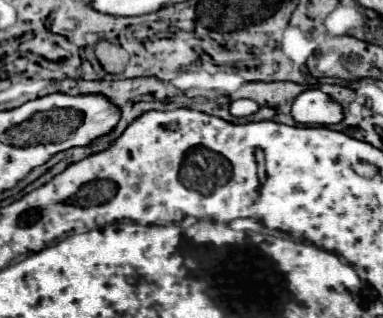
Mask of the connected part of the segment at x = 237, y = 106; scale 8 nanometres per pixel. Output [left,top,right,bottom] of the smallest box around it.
[230,99,260,117]

